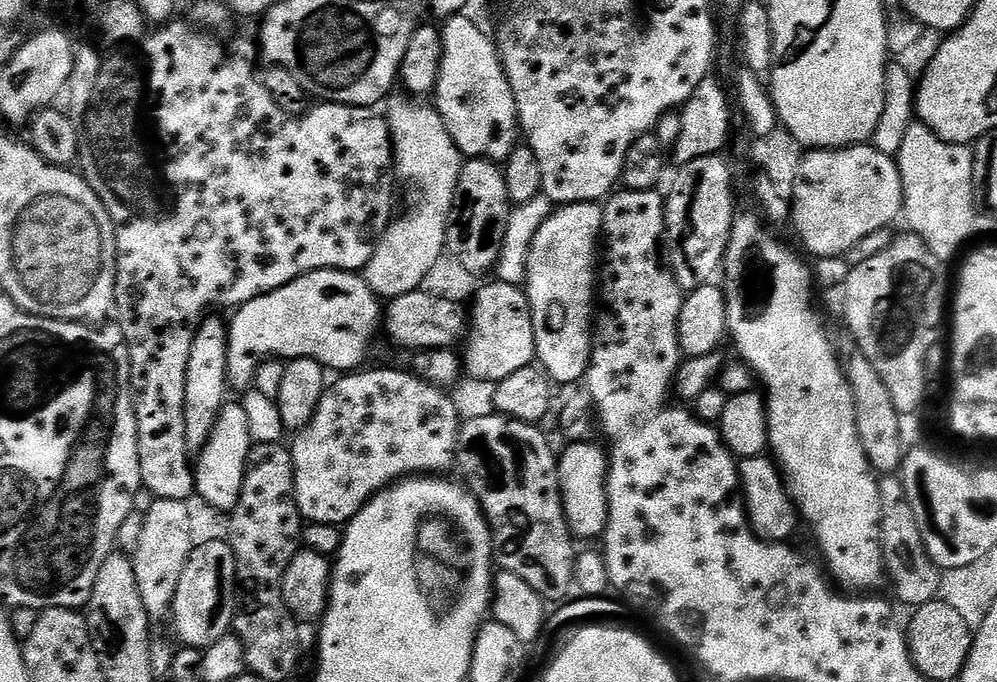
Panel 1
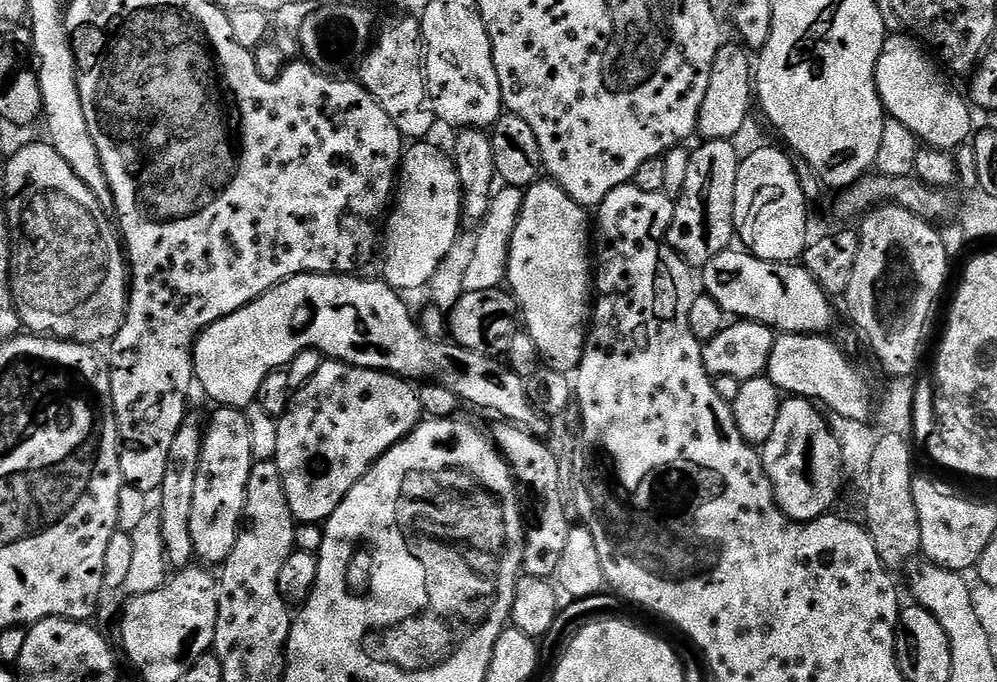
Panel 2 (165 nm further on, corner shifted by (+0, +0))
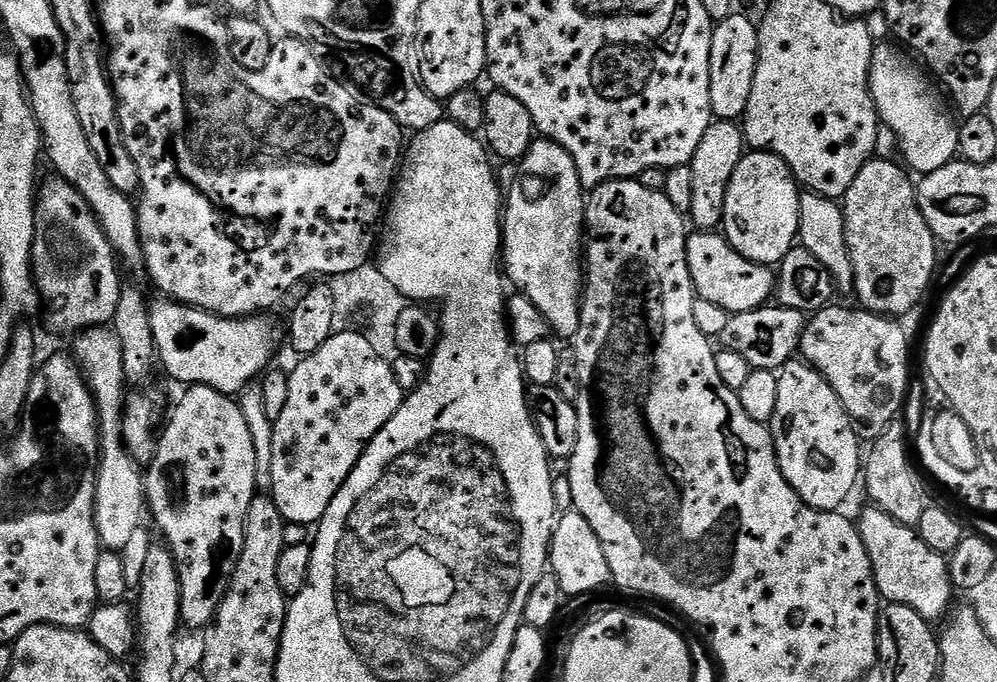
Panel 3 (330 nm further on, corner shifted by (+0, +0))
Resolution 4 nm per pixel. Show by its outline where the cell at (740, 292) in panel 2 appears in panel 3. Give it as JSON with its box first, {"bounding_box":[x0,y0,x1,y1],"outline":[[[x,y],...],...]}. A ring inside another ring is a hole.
{"bounding_box":[686,230,777,314],"outline":[[[696,230],[689,235],[686,246],[686,262],[690,266],[690,278],[692,285],[696,288],[697,297],[706,302],[714,302],[714,306],[722,306],[729,314],[749,312],[755,308],[765,307],[773,299],[777,273],[767,264],[748,261],[732,248],[730,241],[715,231]]]}

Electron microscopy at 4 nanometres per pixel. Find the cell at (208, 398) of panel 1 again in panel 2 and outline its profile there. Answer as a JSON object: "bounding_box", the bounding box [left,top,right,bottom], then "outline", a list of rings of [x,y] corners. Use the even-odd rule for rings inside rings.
{"bounding_box":[158,410,206,570],"outline":[[[196,410],[189,411],[184,417],[178,434],[174,434],[174,443],[170,446],[170,459],[166,461],[166,474],[162,477],[162,486],[158,493],[160,499],[161,532],[167,563],[176,570],[189,567],[195,552],[190,534],[191,507],[194,502],[194,482],[198,479],[198,462],[202,458],[202,442],[206,427],[205,417]]]}

